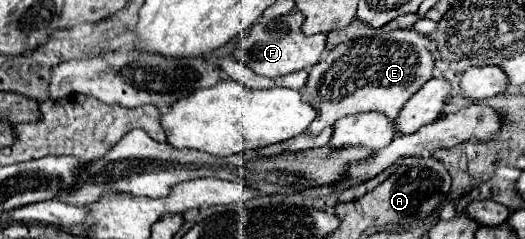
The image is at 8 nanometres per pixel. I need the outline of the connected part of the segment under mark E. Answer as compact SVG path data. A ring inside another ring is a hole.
M391 30L373 38L359 38L335 46L325 62L317 62L301 90L303 102L317 110L317 118L307 128L307 134L297 138L277 142L273 146L257 150L261 156L275 156L283 150L307 150L324 147L333 133L332 127L339 118L359 112L383 112L387 118L395 120L403 104L431 78L433 56L427 50L427 38L413 30ZM325 128L325 131L322 131ZM315 134L319 134L315 136Z

